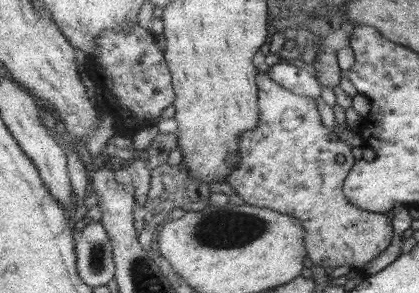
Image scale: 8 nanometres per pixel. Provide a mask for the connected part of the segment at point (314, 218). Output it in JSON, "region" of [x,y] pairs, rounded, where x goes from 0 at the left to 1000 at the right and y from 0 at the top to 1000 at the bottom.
{"region":[[[625,246],[611,259],[611,290],[618,290],[621,410],[613,433],[585,447],[570,468],[570,556],[566,573],[549,587],[539,625],[585,696],[613,710],[659,713],[663,727],[709,741],[728,795],[723,823],[735,884],[747,904],[788,918],[835,911],[840,922],[864,922],[866,904],[907,863],[907,850],[926,843],[938,788],[919,734],[859,713],[821,666],[823,604],[845,563],[835,502],[764,427],[764,399],[754,386],[747,338],[692,317]]]}

